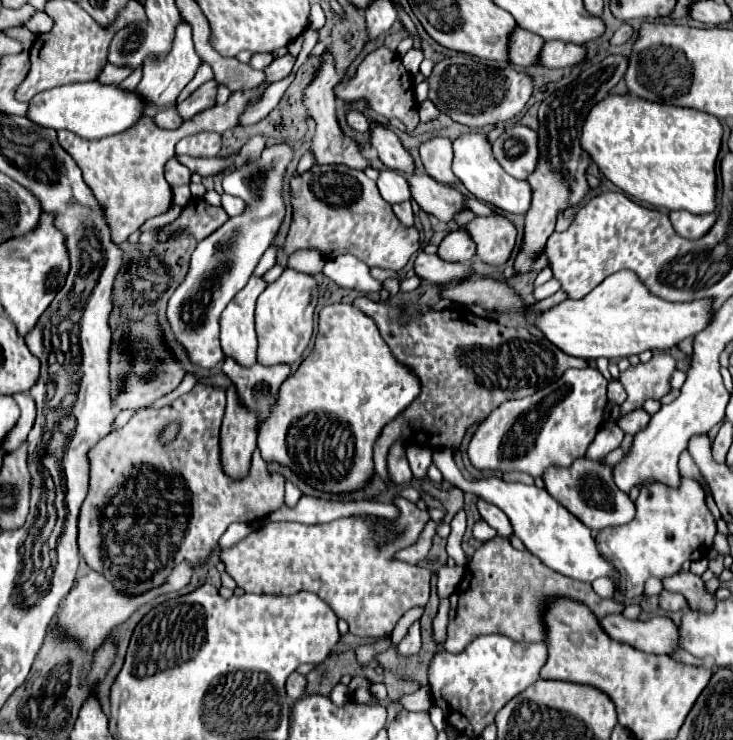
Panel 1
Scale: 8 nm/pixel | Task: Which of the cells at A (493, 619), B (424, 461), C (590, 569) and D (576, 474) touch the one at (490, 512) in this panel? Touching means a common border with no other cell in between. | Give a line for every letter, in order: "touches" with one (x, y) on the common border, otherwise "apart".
A: touches (503, 537)
B: apart
C: touches (502, 512)
D: apart

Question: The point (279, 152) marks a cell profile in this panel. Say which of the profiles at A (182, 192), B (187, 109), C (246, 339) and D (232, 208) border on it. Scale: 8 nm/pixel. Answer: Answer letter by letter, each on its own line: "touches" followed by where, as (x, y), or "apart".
A: apart
B: apart
C: touches (222, 313)
D: touches (240, 198)

